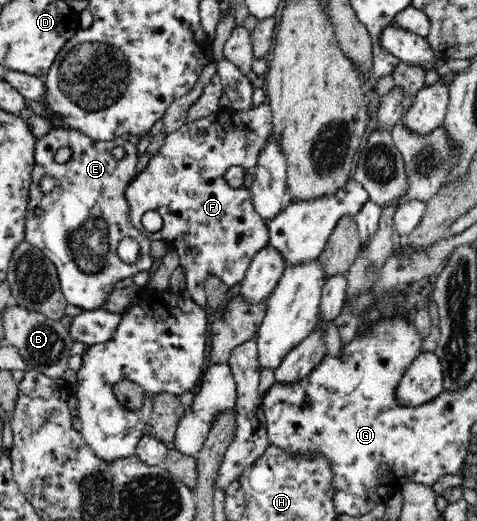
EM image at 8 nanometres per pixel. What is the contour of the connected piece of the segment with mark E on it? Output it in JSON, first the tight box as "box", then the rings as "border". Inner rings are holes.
{"box":[25,128,154,310],"border":[[[63,128],[51,129],[34,144],[34,165],[32,179],[27,195],[25,213],[25,240],[36,247],[55,265],[63,296],[69,304],[79,306],[81,310],[101,309],[111,291],[119,285],[123,278],[132,277],[140,270],[148,270],[154,260],[151,255],[149,237],[140,232],[130,220],[130,208],[124,197],[125,188],[137,174],[139,151],[137,142],[126,136],[107,141],[91,140],[76,130]],[[61,148],[71,150],[69,160],[59,163],[55,156]],[[115,148],[123,148],[125,155],[117,159],[113,155]],[[43,176],[55,178],[56,187],[49,194],[39,191],[39,180]],[[131,237],[140,246],[139,258],[135,264],[125,264],[118,255],[117,247],[122,238]]]}

